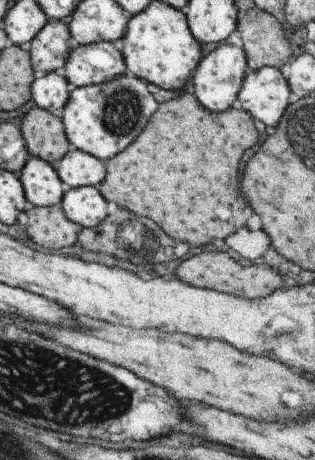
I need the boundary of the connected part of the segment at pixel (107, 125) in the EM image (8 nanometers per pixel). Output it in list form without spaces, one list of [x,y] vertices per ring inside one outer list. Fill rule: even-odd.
[[[125,75],[96,86],[71,88],[61,119],[72,149],[77,148],[99,159],[111,159],[121,153],[143,131],[157,109],[157,101],[141,78]]]

